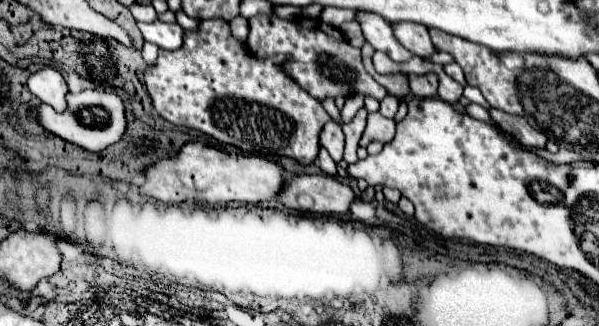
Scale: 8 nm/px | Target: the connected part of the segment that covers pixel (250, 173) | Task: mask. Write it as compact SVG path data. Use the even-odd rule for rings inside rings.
M187 142L175 158L163 158L161 162L147 168L145 184L141 192L149 198L161 202L247 202L259 204L265 200L277 200L277 190L285 186L285 168L279 162L261 156L229 156L213 146L203 146L201 142Z

